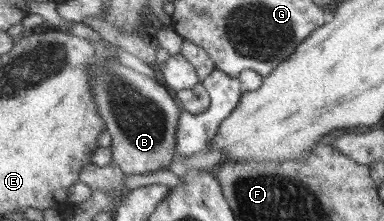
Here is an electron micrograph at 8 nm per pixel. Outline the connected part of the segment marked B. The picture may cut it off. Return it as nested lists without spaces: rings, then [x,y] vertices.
[[[115,59],[88,65],[88,74],[100,117],[103,117],[112,136],[112,161],[128,176],[170,169],[176,159],[178,105],[168,93],[168,88]]]

